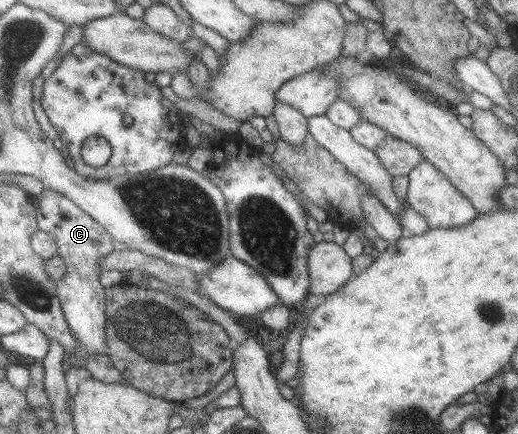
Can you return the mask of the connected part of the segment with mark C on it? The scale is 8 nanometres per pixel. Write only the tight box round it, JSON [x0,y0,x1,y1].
[38,189,117,359]

